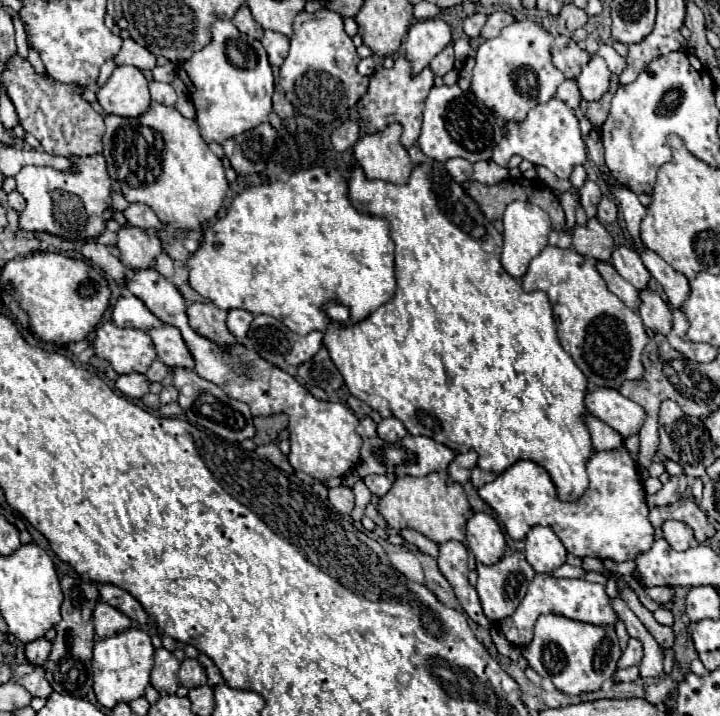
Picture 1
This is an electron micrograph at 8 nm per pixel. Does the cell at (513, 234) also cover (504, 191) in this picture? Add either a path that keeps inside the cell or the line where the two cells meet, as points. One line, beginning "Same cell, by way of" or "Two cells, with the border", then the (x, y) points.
Two cells, with the border (503, 217), (507, 206), (511, 202), (529, 201), (531, 204), (540, 206), (549, 214), (552, 229)

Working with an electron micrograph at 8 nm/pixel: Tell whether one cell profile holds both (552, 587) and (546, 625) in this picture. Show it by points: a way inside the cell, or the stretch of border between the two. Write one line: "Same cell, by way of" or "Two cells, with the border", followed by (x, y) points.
Two cells, with the border (521, 648), (533, 641), (535, 624), (542, 615), (556, 614), (571, 620), (586, 622), (587, 624), (615, 627)

